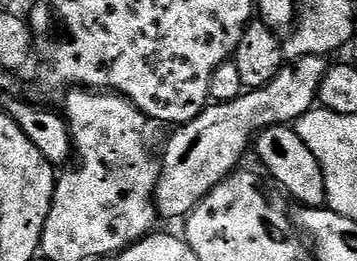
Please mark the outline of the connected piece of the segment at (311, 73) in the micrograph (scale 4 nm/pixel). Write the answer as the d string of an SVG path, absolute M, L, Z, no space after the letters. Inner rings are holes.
M328 56L299 57L297 61L285 63L266 86L245 91L244 95L225 104L209 103L198 118L179 125L162 155L160 181L156 184L157 213L168 220L187 217L210 190L241 167L240 159L250 152L254 134L279 124L295 125L317 107L322 78L326 78L329 67Z

